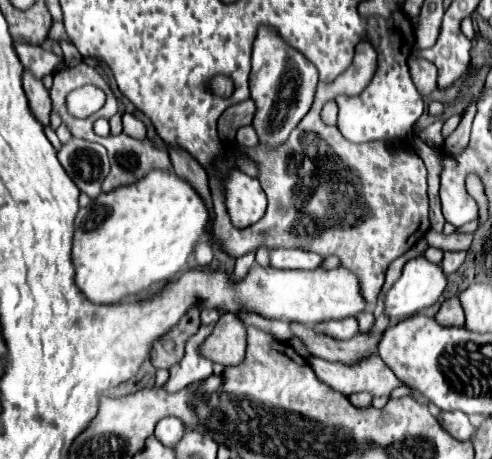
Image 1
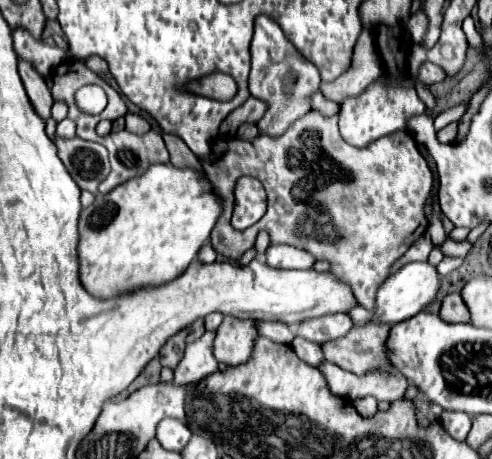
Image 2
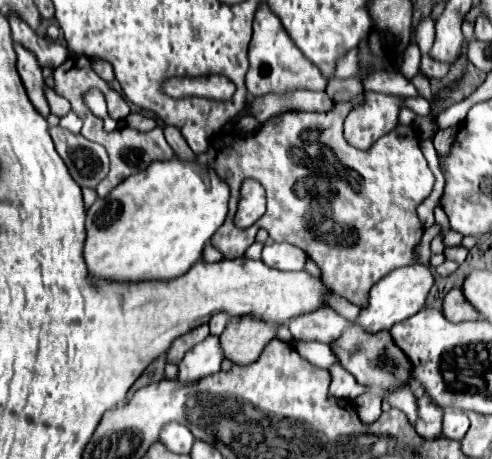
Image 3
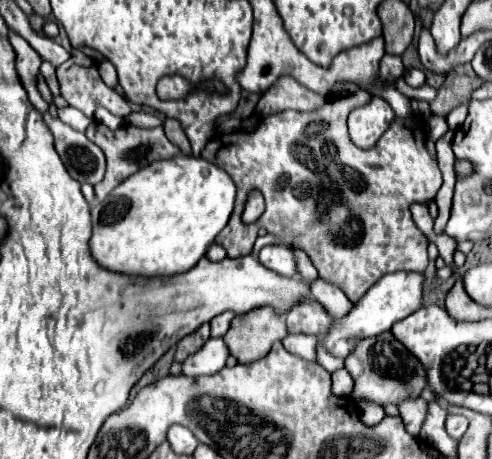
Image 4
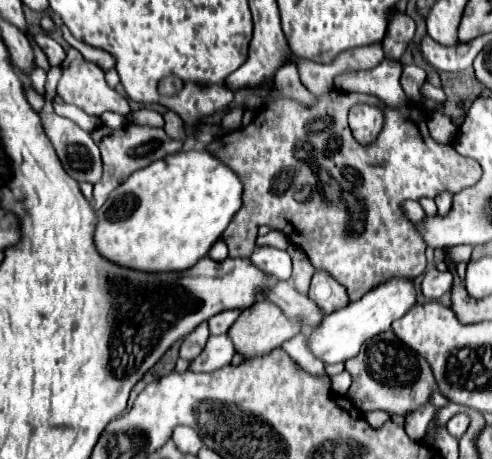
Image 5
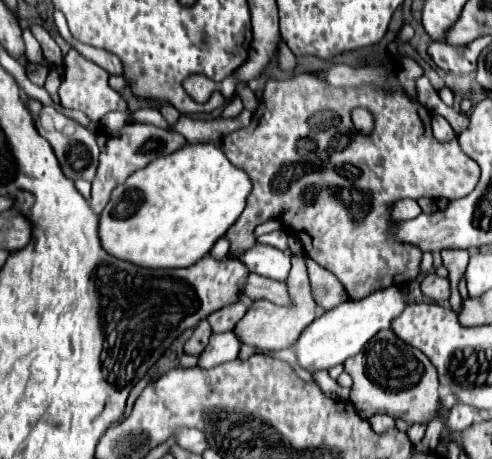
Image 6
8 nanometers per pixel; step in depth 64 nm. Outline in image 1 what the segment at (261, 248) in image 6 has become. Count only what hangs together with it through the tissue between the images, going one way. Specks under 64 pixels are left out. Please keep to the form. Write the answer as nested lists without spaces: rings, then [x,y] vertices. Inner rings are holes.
[[[274,248],[270,250],[270,266],[276,268],[300,268],[300,270],[314,270],[322,258],[314,252],[300,250],[300,248]]]

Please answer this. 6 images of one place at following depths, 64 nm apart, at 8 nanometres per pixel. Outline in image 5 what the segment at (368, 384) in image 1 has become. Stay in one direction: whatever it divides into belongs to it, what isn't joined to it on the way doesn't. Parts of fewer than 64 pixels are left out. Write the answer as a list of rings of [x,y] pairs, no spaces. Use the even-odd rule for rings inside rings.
[[[342,372],[342,374],[338,374],[338,376],[332,378],[332,390],[336,394],[346,394],[348,388],[350,388],[350,384],[352,384],[352,378],[350,378],[348,372]],[[426,404],[424,408],[420,408],[420,412],[412,412],[412,416],[406,416],[406,424],[404,430],[410,436],[410,440],[420,442],[426,436],[428,424],[434,418],[434,406]]]

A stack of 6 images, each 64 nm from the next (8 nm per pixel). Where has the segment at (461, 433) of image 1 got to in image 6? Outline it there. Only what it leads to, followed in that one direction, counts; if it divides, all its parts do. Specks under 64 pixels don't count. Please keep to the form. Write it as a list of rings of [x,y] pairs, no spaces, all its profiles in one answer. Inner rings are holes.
[[[456,402],[448,414],[448,428],[452,432],[460,432],[460,430],[468,428],[474,420],[476,420],[476,408],[470,404],[464,404],[464,402]]]

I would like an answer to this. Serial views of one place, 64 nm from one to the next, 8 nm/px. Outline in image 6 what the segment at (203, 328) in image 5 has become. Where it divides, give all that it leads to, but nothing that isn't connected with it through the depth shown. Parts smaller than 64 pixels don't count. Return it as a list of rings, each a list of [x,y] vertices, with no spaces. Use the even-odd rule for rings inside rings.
[[[202,320],[202,322],[196,326],[196,330],[194,330],[194,334],[190,336],[190,340],[184,344],[186,354],[200,354],[200,352],[206,348],[206,344],[208,344],[210,334],[212,334],[210,322],[208,322],[208,320]]]

